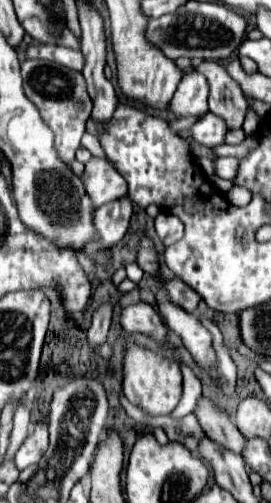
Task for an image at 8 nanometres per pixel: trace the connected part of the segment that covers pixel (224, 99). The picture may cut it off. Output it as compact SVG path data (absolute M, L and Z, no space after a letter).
M205 60L195 70L203 72L211 84L209 94L209 112L221 116L229 128L241 128L245 114L249 110L247 98L243 96L241 86L227 74L225 66L219 62Z

